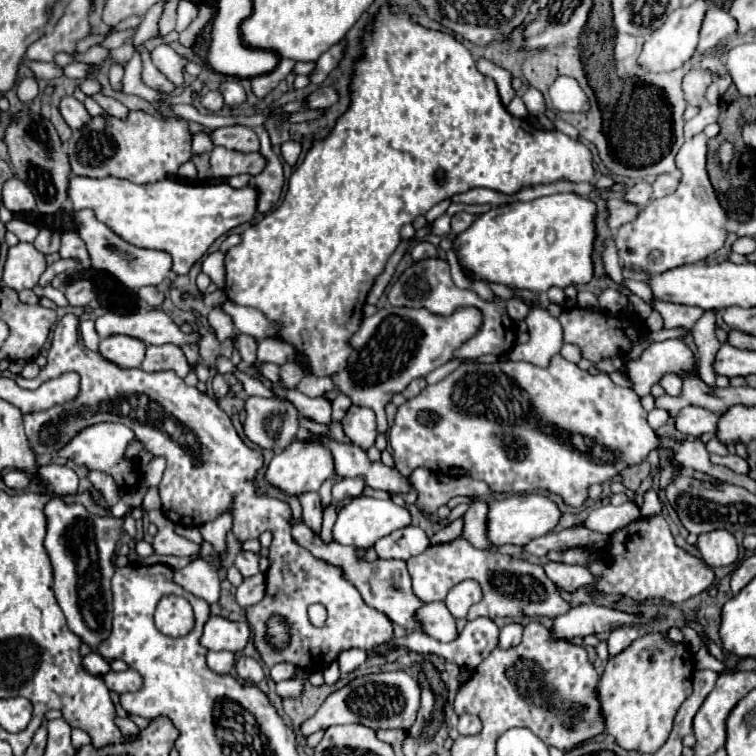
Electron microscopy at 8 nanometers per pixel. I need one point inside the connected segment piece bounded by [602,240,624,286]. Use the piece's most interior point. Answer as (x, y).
(610, 257)

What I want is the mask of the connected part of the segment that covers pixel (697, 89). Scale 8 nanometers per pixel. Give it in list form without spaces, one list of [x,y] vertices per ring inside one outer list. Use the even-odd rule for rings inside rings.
[[[692,70],[684,76],[684,94],[686,94],[686,102],[690,106],[700,106],[700,100],[704,96],[704,90],[708,88],[708,84],[714,80],[714,76],[708,70]]]

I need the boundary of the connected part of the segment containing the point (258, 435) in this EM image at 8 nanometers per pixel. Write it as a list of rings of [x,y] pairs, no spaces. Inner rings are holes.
[[[248,396],[244,410],[244,432],[260,448],[288,448],[294,442],[298,434],[298,410],[292,402]]]

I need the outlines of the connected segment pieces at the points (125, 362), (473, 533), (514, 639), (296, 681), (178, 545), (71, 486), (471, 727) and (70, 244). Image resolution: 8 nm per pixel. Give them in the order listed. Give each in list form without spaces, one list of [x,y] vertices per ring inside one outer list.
[[[116,334],[114,338],[100,340],[100,354],[108,362],[120,366],[120,368],[138,368],[144,358],[146,346],[138,342],[136,338],[126,338]]]
[[[476,500],[470,504],[466,514],[462,516],[464,528],[460,538],[468,540],[474,548],[486,548],[486,500]]]
[[[510,622],[500,630],[500,648],[510,648],[510,646],[518,646],[522,642],[522,634],[524,634],[524,624],[520,622]]]
[[[290,678],[290,680],[282,680],[276,684],[276,692],[282,696],[282,698],[300,698],[302,690],[304,690],[304,684],[306,680],[302,678]]]
[[[152,510],[148,512],[148,518],[150,522],[154,522],[158,526],[158,534],[154,536],[154,550],[156,554],[162,554],[162,556],[194,556],[194,554],[200,554],[202,546],[196,544],[196,542],[190,542],[186,540],[184,536],[178,536],[174,532],[174,524],[168,522],[168,518],[164,516],[162,510]]]
[[[60,464],[38,466],[38,478],[46,482],[56,494],[74,494],[78,490],[78,476],[72,468]]]
[[[464,714],[460,716],[460,724],[458,724],[458,732],[462,736],[474,736],[482,730],[482,722],[478,716],[472,716],[472,714]]]
[[[62,232],[62,244],[60,244],[60,256],[62,258],[78,258],[78,262],[84,268],[90,268],[88,264],[88,250],[84,242],[78,238],[76,232]]]

